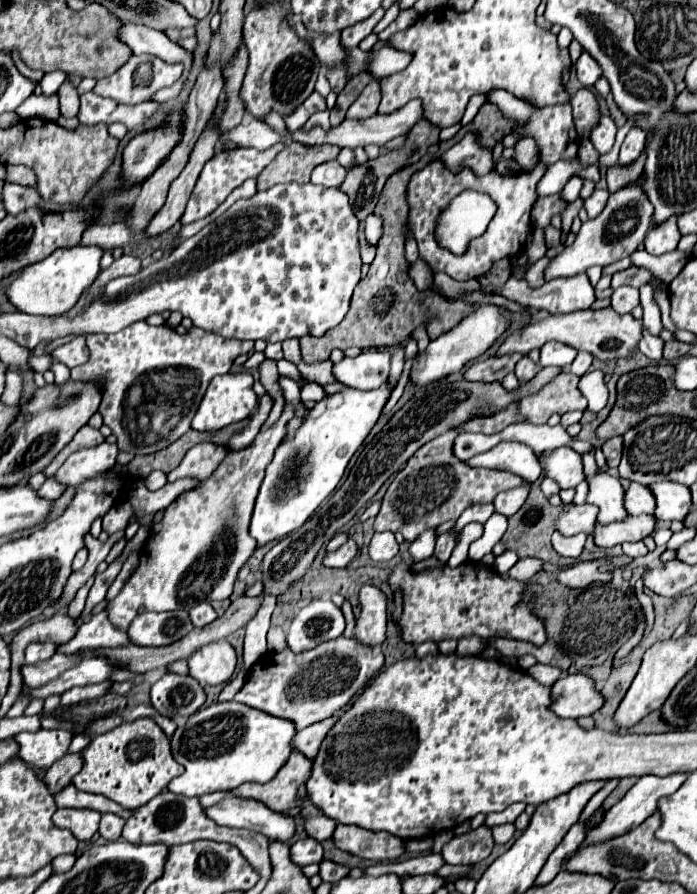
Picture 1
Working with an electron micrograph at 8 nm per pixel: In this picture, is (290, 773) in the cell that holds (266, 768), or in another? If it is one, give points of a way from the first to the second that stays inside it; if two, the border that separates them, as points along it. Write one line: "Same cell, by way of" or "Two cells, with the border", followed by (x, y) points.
Two cells, with the border (231, 792), (247, 782), (269, 782), (281, 770), (282, 765), (286, 764), (289, 756), (296, 749)

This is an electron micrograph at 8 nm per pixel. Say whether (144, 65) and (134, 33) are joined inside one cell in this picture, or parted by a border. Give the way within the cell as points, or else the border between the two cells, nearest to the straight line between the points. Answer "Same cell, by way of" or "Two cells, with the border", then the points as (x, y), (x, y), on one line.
Two cells, with the border (134, 55), (155, 55), (166, 63), (183, 65), (183, 73), (179, 81), (171, 87), (158, 91), (149, 101)

